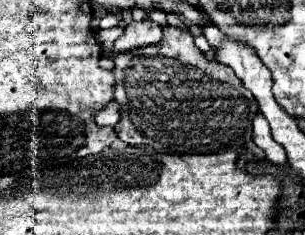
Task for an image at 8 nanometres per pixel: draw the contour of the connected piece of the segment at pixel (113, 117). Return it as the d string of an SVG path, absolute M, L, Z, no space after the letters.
M111 100L105 104L105 108L101 108L97 114L95 114L95 124L99 126L115 126L121 118L121 110L119 110L119 104L117 100Z

